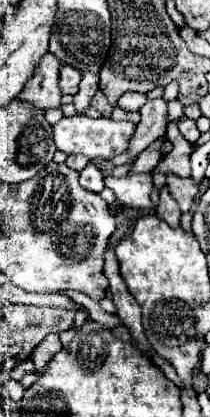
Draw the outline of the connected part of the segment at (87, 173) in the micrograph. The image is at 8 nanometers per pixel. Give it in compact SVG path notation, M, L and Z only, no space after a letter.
M88 163L86 169L80 173L80 185L86 189L86 191L92 191L92 193L100 193L104 189L104 179L102 179L102 173L96 165Z

